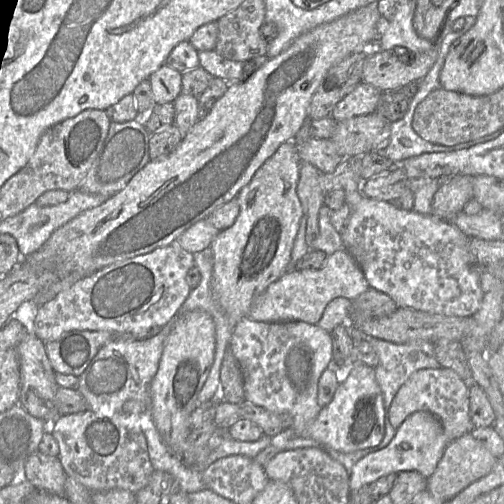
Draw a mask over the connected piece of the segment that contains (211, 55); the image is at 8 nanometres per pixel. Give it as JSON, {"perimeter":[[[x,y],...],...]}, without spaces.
{"perimeter":[[[215,50],[198,51],[199,64],[213,77],[229,83],[242,81],[254,73],[265,61],[266,56],[240,62],[224,58]]]}

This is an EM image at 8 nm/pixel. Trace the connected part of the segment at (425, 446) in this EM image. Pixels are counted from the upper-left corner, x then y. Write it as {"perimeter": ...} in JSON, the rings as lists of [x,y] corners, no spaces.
{"perimeter":[[[428,411],[411,414],[396,428],[395,436],[386,447],[369,453],[353,465],[349,473],[350,495],[364,485],[392,473],[417,471],[429,479],[434,474],[449,443],[443,426],[435,415]]]}

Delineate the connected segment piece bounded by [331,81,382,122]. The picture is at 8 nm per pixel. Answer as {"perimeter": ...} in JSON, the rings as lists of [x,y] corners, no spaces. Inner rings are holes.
{"perimeter":[[[365,82],[357,84],[331,112],[331,117],[340,122],[361,115],[372,114],[376,111],[382,92]]]}

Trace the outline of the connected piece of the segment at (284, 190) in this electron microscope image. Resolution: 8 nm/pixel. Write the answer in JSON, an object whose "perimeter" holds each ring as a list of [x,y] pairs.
{"perimeter":[[[293,141],[282,143],[237,194],[235,199],[239,204],[239,214],[234,224],[221,230],[209,246],[213,252],[212,287],[215,298],[233,327],[247,317],[254,299],[289,270],[292,247],[304,216],[297,195],[299,163],[296,144]]]}

